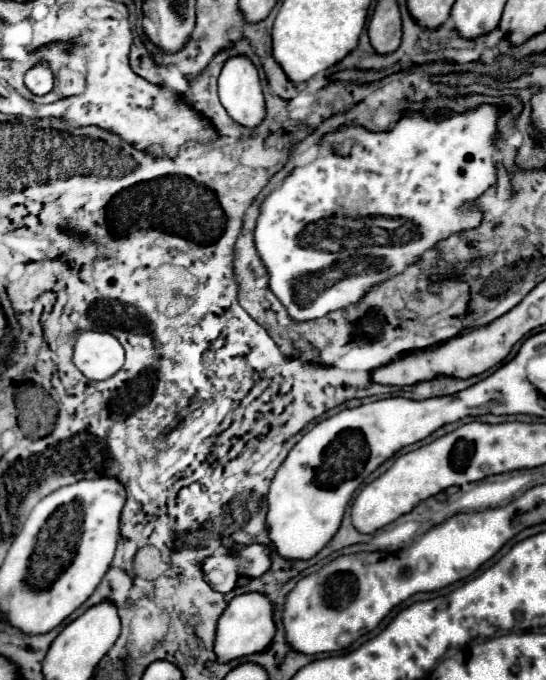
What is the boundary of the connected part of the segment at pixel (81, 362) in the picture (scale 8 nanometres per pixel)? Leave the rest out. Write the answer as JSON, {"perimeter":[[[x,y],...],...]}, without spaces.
{"perimeter":[[[82,330],[76,334],[72,362],[90,380],[106,380],[124,364],[124,348],[108,332]]]}

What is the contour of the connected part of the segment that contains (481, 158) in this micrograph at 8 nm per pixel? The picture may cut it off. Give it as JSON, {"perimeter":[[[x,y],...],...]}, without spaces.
{"perimeter":[[[484,104],[478,110],[450,114],[450,118],[408,114],[390,132],[368,132],[362,126],[346,126],[324,136],[322,144],[348,144],[350,154],[330,154],[308,166],[294,168],[280,188],[264,200],[254,230],[258,254],[268,266],[270,290],[286,306],[288,316],[296,322],[306,322],[350,306],[364,296],[368,286],[400,274],[408,264],[416,262],[424,250],[436,246],[436,242],[448,238],[448,234],[478,226],[480,210],[468,204],[496,182],[492,162],[496,150],[492,140],[498,136],[498,114],[498,108]]]}

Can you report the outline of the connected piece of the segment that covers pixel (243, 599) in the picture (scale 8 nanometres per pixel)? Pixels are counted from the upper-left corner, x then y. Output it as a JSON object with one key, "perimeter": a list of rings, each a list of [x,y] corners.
{"perimeter":[[[250,592],[250,594],[240,594],[230,600],[228,608],[222,612],[216,624],[216,640],[214,640],[214,654],[218,662],[230,662],[248,654],[256,654],[272,642],[276,634],[276,624],[272,620],[274,606],[268,600],[268,596]]]}

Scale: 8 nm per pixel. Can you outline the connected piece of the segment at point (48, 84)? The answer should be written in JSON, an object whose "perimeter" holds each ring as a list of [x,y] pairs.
{"perimeter":[[[38,64],[38,66],[34,66],[32,70],[26,72],[24,84],[32,94],[44,96],[44,94],[48,94],[52,90],[54,76],[52,76],[52,72],[50,72],[50,68],[46,64]]]}

